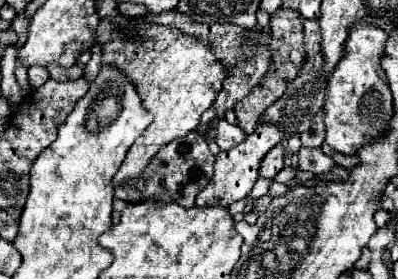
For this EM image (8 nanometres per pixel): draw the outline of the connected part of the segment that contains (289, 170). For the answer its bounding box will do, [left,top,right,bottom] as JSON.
[274,166,300,187]

